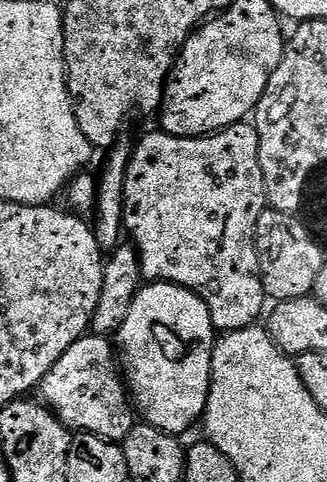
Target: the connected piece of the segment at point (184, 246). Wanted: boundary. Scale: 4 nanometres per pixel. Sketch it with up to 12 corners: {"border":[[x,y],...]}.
{"border":[[260,137],[138,139],[125,230],[219,332],[267,310]]}

